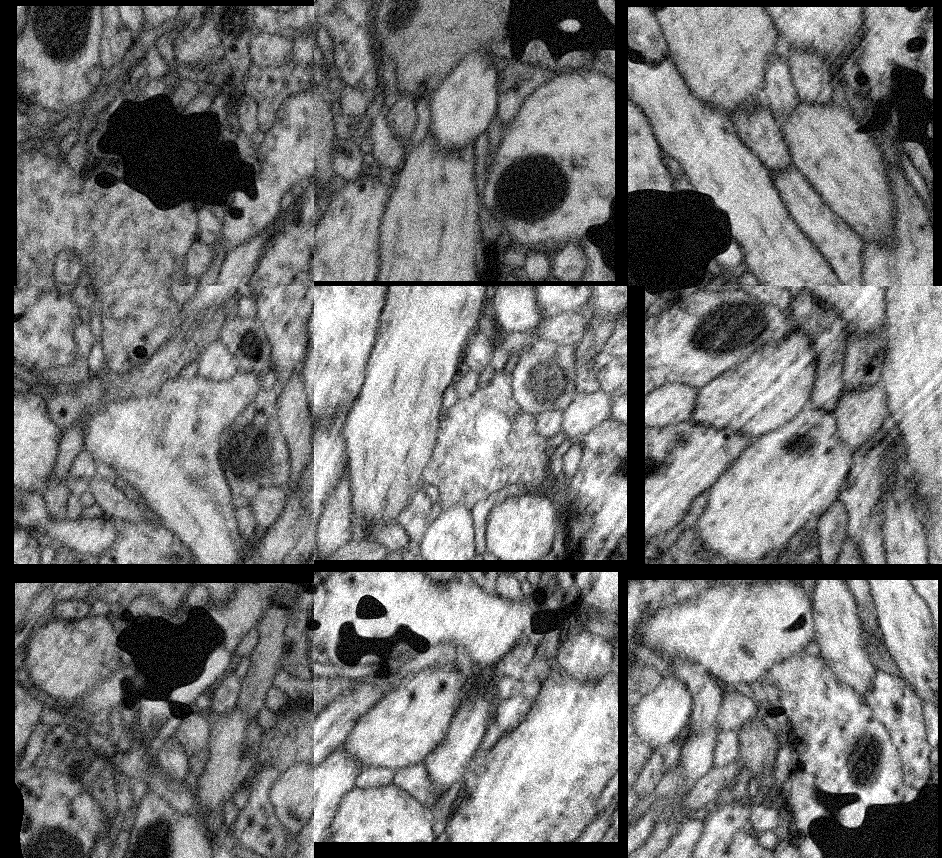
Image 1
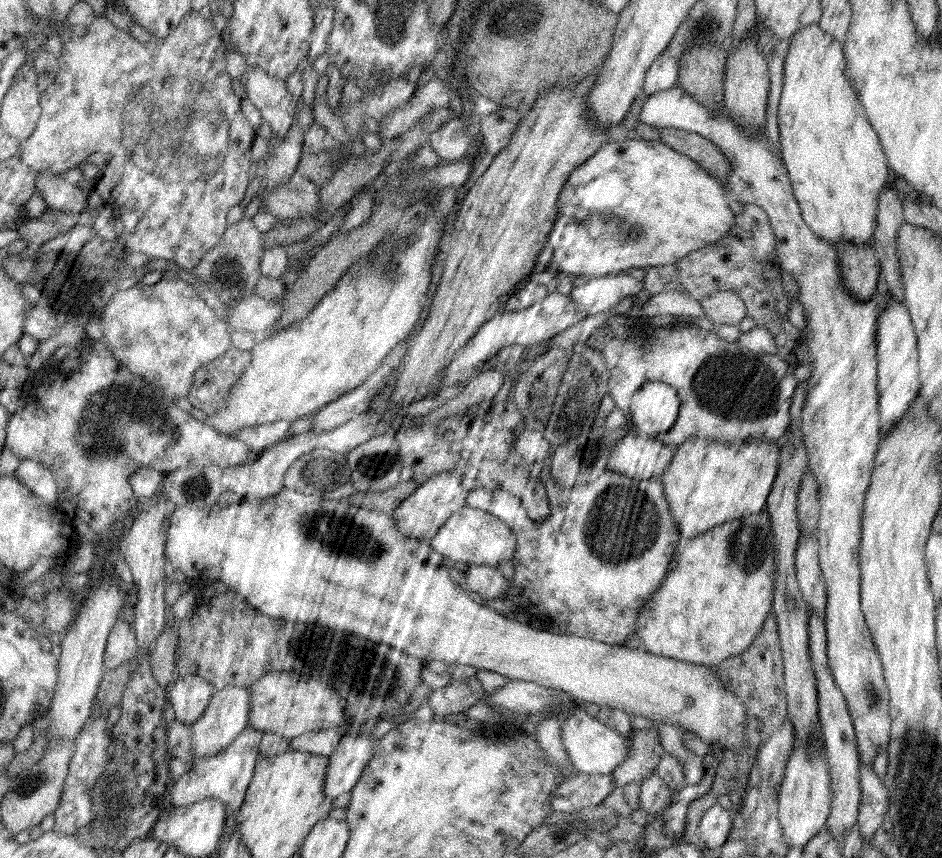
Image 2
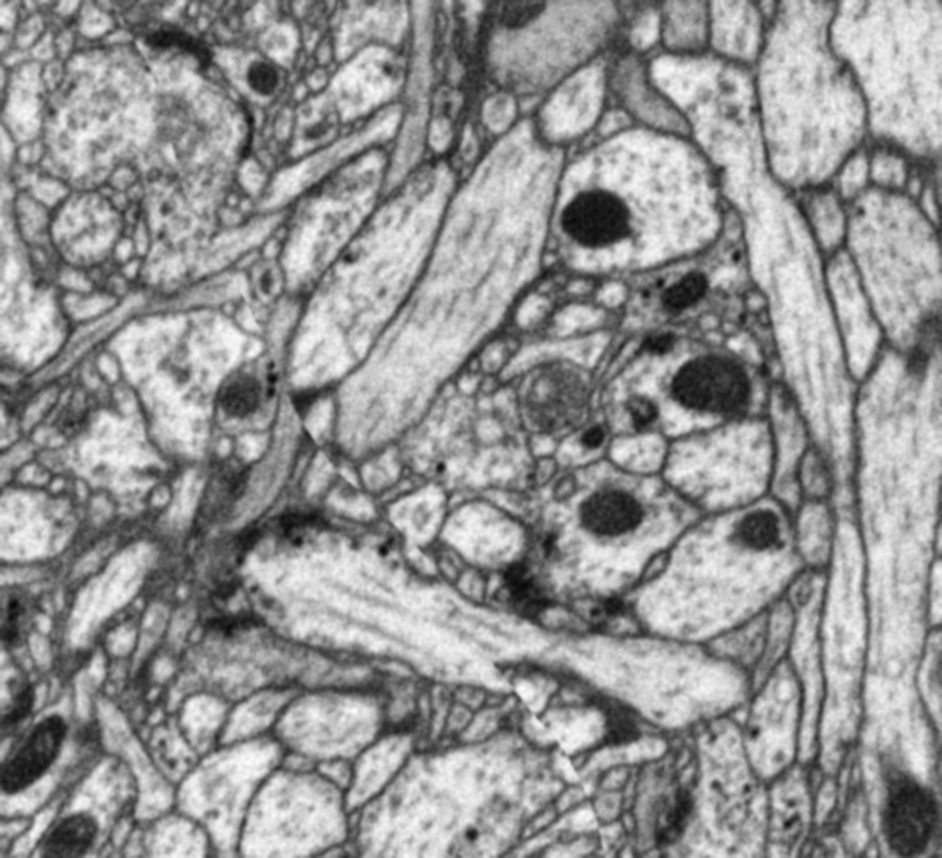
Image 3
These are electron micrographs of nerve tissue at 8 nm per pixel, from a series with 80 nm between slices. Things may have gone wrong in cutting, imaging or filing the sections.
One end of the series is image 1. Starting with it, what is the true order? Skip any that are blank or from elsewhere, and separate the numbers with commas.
1, 3, 2

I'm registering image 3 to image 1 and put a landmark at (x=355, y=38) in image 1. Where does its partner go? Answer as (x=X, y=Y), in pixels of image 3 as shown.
(x=477, y=17)

